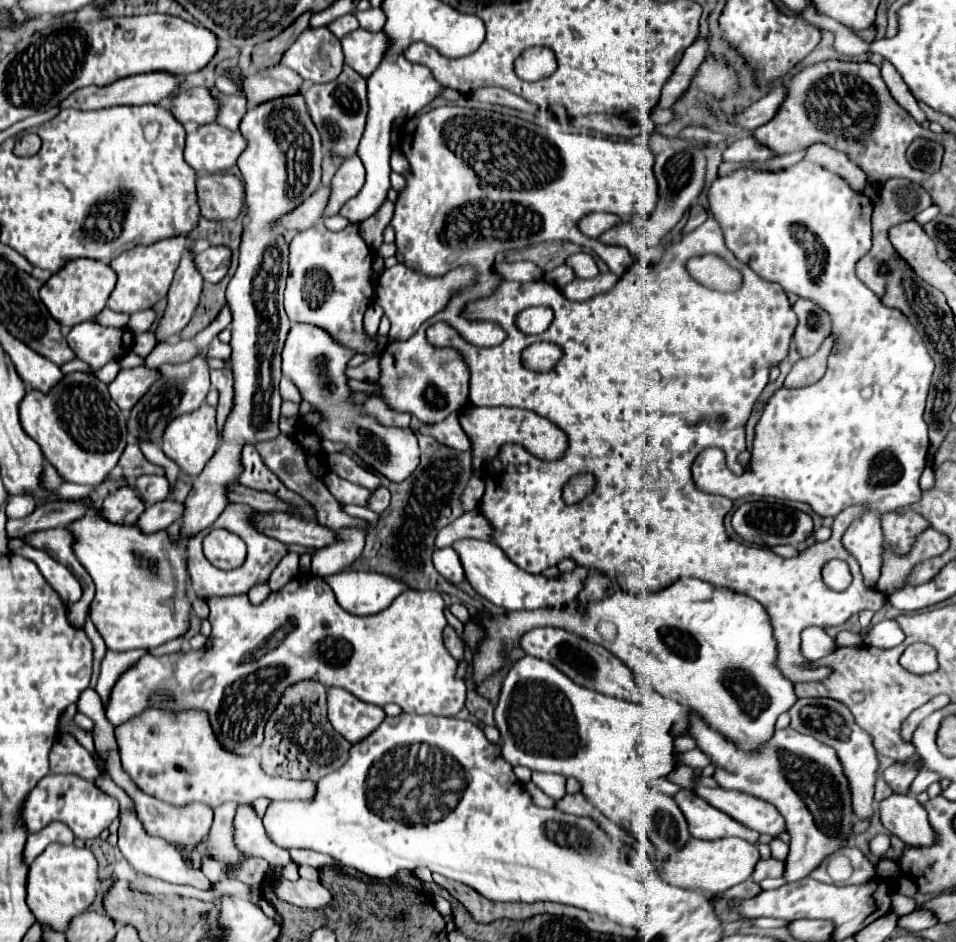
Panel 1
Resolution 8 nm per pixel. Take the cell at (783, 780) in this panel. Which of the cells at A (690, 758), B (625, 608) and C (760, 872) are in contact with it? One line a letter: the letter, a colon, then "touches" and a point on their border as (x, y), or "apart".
A: touches (706, 754)
B: touches (729, 739)
C: touches (784, 868)

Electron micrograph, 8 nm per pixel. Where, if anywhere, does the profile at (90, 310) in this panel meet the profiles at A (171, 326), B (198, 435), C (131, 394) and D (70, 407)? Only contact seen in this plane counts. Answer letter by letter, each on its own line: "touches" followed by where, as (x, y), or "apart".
A: apart
B: apart
C: apart
D: apart

